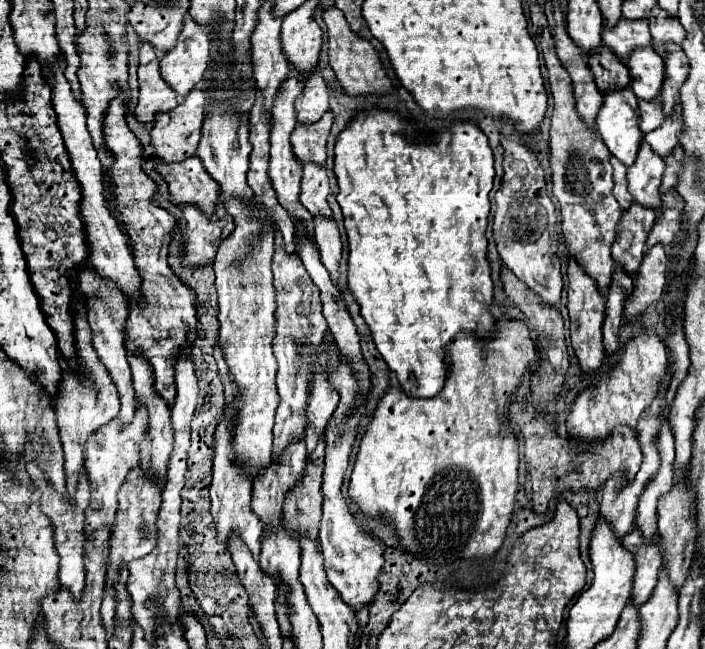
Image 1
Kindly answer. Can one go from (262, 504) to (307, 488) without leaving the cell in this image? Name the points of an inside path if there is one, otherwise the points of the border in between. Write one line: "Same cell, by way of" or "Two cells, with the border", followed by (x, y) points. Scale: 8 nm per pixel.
Two cells, with the border (283, 521), (284, 514), (282, 509), (284, 509), (285, 496), (299, 481), (305, 469), (308, 453)

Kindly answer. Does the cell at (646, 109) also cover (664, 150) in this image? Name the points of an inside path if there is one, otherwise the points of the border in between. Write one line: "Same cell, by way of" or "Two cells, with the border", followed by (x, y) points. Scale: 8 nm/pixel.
Two cells, with the border (644, 135), (659, 128), (659, 126), (661, 126), (661, 124), (665, 121), (666, 117)

